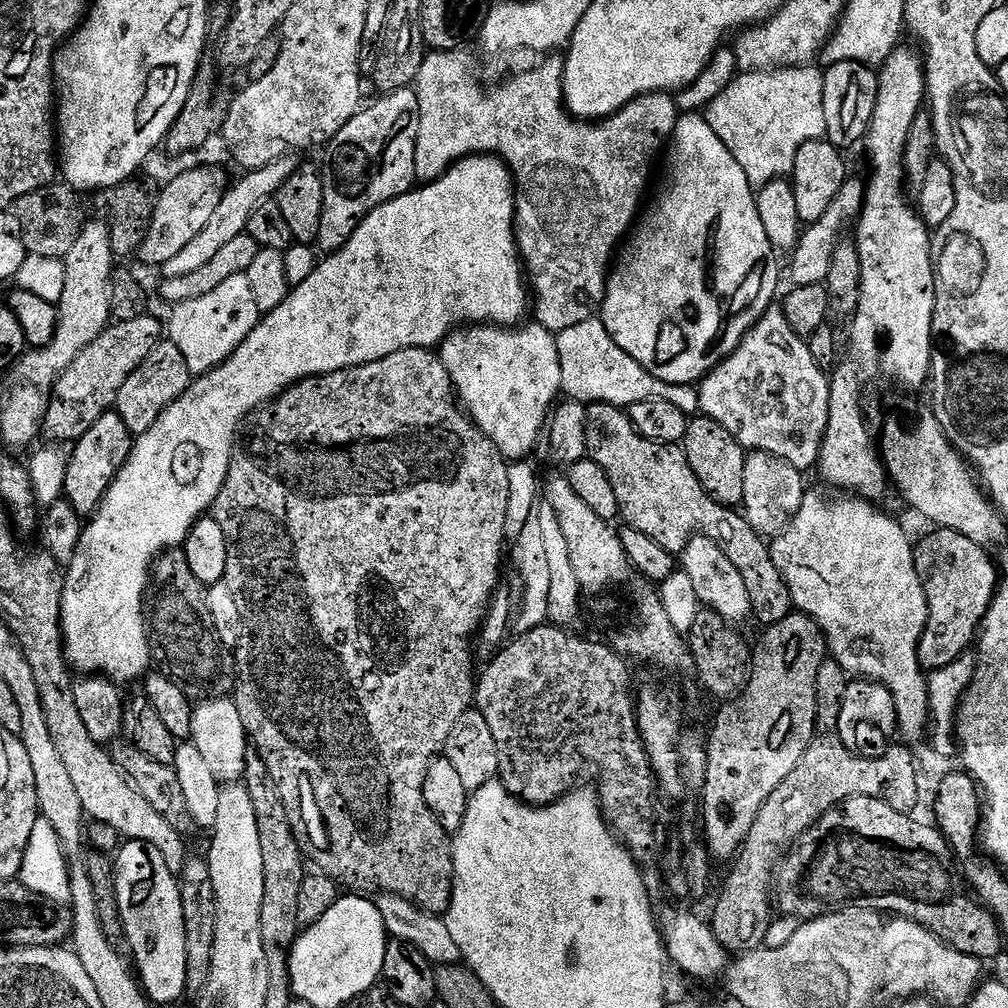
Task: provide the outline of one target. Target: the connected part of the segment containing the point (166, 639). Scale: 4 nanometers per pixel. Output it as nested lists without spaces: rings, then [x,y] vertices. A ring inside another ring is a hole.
[[[182,550],[163,553],[158,560],[158,570],[151,573],[146,593],[146,623],[153,653],[164,652],[164,675],[182,686],[189,698],[214,700],[227,697],[235,689],[233,653],[224,649],[227,648],[225,641],[214,630],[208,609],[208,588],[194,578]]]

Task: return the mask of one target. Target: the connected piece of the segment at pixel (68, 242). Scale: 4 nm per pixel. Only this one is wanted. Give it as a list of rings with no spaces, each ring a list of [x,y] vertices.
[[[53,182],[47,188],[39,188],[16,200],[14,224],[28,255],[63,260],[66,254],[70,254],[70,249],[74,242],[78,242],[78,234],[86,223],[86,215],[80,209],[80,200],[76,196],[79,195],[67,183]]]

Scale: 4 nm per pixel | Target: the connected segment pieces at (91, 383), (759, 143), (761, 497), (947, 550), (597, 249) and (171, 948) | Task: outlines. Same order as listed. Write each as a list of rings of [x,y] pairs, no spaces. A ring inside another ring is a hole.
[[[152,314],[109,323],[108,329],[102,334],[98,334],[98,338],[94,338],[94,342],[90,342],[90,346],[86,346],[86,350],[82,350],[82,354],[78,354],[78,358],[74,358],[74,362],[70,362],[70,366],[56,379],[56,385],[49,395],[48,409],[44,415],[43,439],[48,439],[45,440],[48,442],[75,442],[80,440],[82,434],[86,434],[86,430],[90,430],[90,426],[94,426],[94,422],[98,422],[98,418],[102,418],[102,414],[115,409],[118,390],[122,390],[126,378],[130,378],[130,374],[134,374],[134,370],[138,370],[142,366],[142,362],[162,341],[165,332],[165,325],[161,321],[159,324],[152,317]]]
[[[801,66],[793,68],[777,68],[773,71],[765,72],[740,72],[737,74],[728,86],[713,101],[710,101],[706,107],[706,115],[713,128],[714,134],[718,134],[718,138],[722,138],[722,142],[726,144],[726,150],[730,150],[730,154],[734,154],[738,166],[742,166],[742,170],[746,170],[746,178],[752,183],[753,189],[759,190],[768,185],[771,180],[791,177],[794,170],[794,158],[798,158],[798,150],[802,150],[802,146],[806,146],[806,142],[811,140],[825,139],[827,134],[826,115],[823,109],[823,84],[825,73],[816,66]]]
[[[748,452],[745,455],[742,470],[742,515],[748,519],[757,534],[775,538],[784,531],[785,526],[798,514],[798,506],[802,506],[804,501],[804,479],[805,473],[790,466],[790,462],[782,458],[774,458],[774,454]]]
[[[949,528],[932,530],[921,544],[915,545],[914,551],[916,573],[928,603],[926,626],[918,642],[918,659],[925,673],[931,674],[950,666],[950,662],[965,655],[977,643],[980,623],[994,598],[998,579],[996,568],[988,557],[989,549]]]
[[[468,50],[429,51],[414,85],[420,107],[416,179],[420,182],[437,180],[467,156],[491,154],[507,164],[516,184],[516,246],[530,281],[534,316],[536,312],[539,327],[557,334],[595,317],[603,305],[614,253],[638,219],[642,208],[640,199],[652,176],[652,163],[672,139],[678,109],[669,93],[647,92],[604,120],[581,120],[564,106],[565,57],[552,54],[541,60],[544,61],[540,68],[506,81],[489,96],[480,96],[476,64]]]
[[[129,840],[121,843],[120,853],[115,853],[114,867],[116,869],[116,893],[120,917],[124,923],[124,939],[126,948],[132,951],[131,963],[135,975],[140,981],[144,995],[153,1005],[172,1004],[186,996],[188,979],[186,978],[186,926],[182,918],[182,898],[177,873],[166,866],[162,853],[150,842]]]

